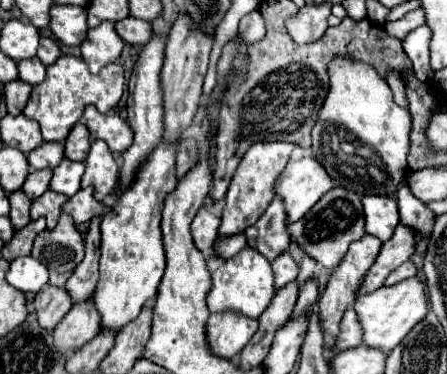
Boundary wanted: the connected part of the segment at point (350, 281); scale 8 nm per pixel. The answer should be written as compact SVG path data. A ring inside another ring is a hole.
M365 234L363 238L355 240L351 244L351 248L347 250L347 256L343 256L341 264L333 270L333 274L329 276L329 282L327 282L327 288L325 292L321 294L319 298L319 316L323 318L321 324L323 324L323 330L325 330L325 348L331 348L331 344L335 342L335 336L339 332L339 322L341 322L341 316L343 312L347 310L349 304L353 304L355 300L355 292L359 288L359 282L363 280L363 276L367 274L367 270L371 268L371 264L375 262L377 254L381 250L381 240L371 236L371 234Z

